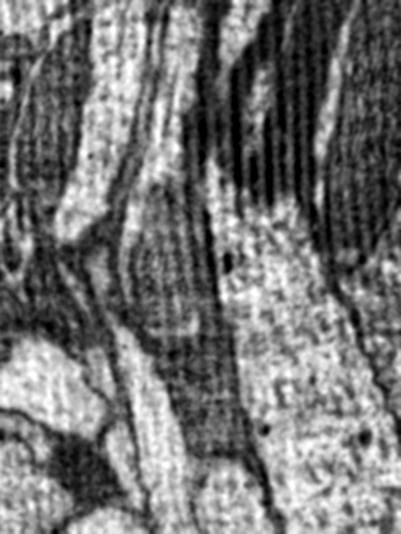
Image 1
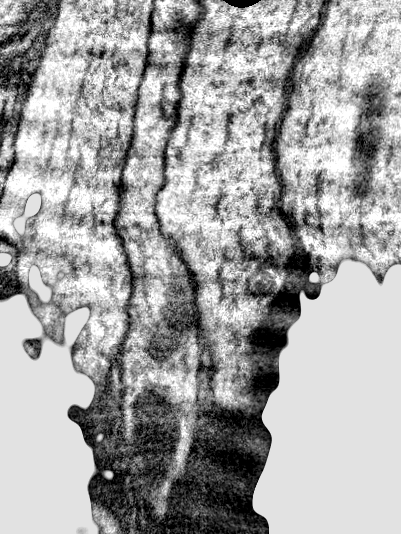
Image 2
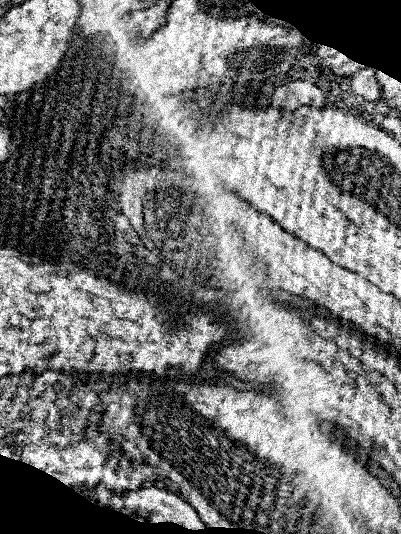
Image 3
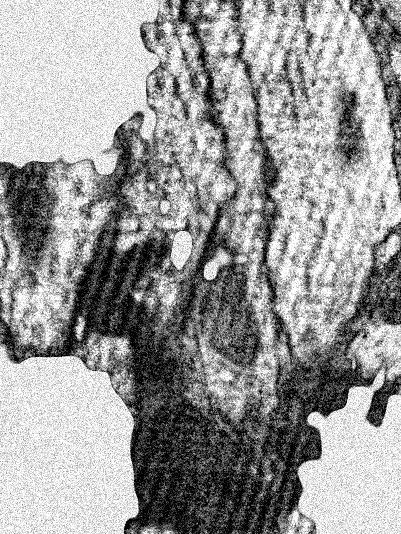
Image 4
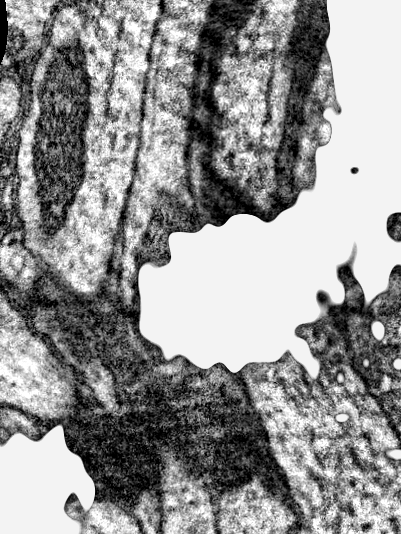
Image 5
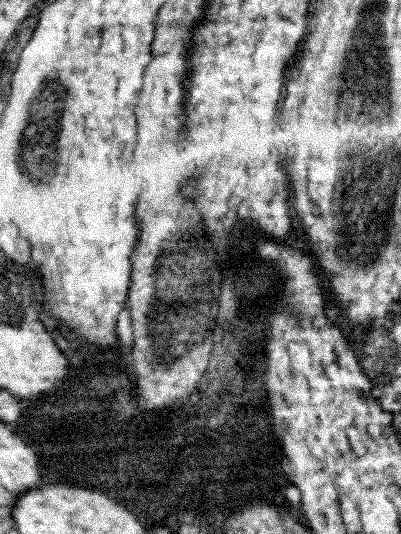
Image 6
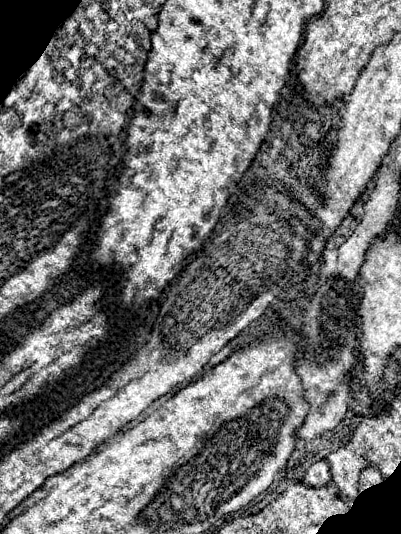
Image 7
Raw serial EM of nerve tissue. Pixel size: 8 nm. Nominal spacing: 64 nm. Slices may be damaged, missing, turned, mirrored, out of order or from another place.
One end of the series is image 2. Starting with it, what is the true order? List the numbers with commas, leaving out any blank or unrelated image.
2, 4, 6, 3, 5, 7, 1

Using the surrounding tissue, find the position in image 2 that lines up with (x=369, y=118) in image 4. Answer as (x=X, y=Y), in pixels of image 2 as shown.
(x=37, y=125)

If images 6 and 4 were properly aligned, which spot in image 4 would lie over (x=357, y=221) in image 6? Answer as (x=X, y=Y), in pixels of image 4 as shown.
(x=41, y=229)

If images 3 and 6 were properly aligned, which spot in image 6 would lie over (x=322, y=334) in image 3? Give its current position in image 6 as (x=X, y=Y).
(x=211, y=129)

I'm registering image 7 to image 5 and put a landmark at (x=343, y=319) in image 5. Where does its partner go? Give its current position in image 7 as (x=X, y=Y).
(x=125, y=123)

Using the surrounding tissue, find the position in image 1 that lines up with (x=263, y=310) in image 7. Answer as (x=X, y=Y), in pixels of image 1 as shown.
(x=116, y=277)

